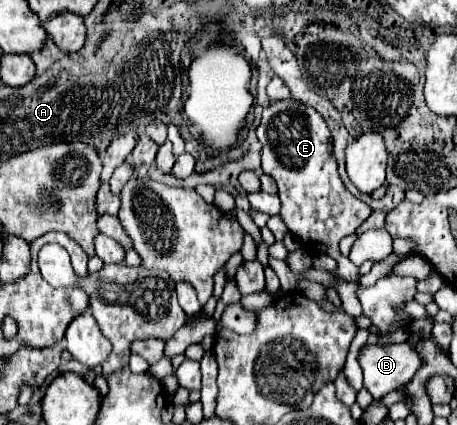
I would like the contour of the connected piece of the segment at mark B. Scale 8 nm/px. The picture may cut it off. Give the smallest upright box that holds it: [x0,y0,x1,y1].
[357,343,421,399]

